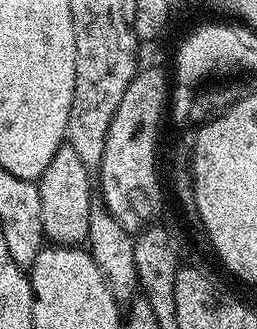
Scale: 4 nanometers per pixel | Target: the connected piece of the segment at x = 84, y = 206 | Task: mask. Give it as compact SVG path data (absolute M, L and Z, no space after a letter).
M64 145L53 153L53 161L49 161L49 169L37 180L41 193L41 221L44 236L52 244L74 247L87 242L89 233L89 213L93 206L93 175L81 161L77 149Z

